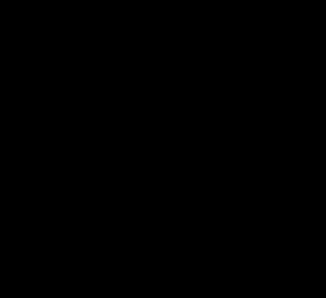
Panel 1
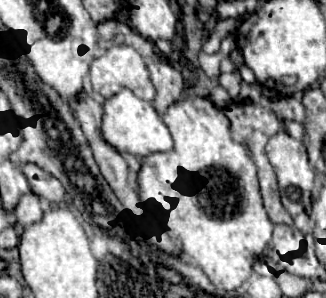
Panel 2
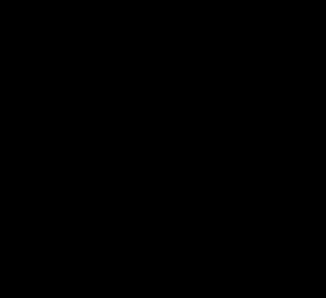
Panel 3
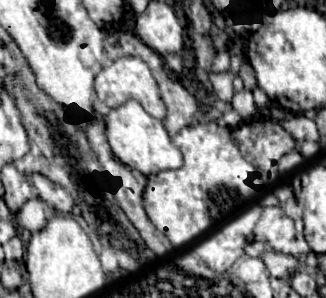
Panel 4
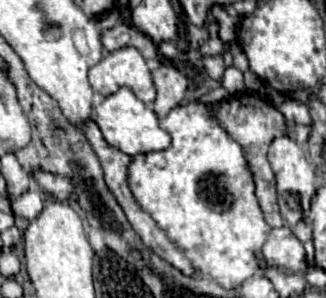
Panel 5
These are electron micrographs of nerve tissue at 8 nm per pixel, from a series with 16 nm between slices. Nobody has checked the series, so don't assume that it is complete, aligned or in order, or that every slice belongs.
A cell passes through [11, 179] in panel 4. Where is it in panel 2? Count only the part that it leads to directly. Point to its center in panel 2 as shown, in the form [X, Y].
[12, 181]

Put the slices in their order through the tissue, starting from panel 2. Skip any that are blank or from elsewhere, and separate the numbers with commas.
2, 4, 5

